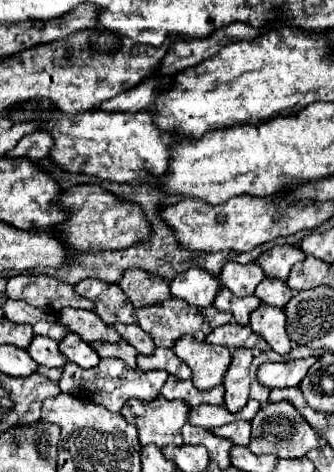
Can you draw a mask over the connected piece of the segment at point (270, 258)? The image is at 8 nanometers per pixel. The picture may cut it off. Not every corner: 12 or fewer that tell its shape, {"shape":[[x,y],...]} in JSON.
{"shape":[[273,246],[255,262],[267,278],[287,280],[305,260],[295,246]]}

